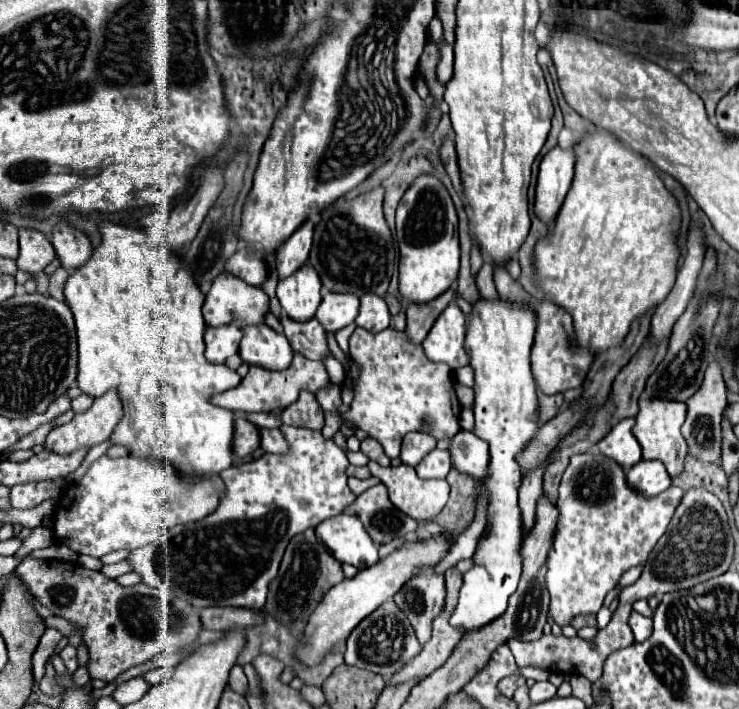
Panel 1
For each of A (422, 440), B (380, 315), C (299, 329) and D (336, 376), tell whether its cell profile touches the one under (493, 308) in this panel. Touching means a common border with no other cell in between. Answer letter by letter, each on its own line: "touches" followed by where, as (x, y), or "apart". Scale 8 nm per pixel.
A: apart
B: apart
C: apart
D: apart

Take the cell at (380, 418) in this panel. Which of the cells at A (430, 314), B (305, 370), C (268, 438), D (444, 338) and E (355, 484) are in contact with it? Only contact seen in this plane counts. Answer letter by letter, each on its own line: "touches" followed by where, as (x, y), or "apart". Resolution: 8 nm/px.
A: touches (409, 341)
B: apart
C: apart
D: touches (433, 361)
E: apart

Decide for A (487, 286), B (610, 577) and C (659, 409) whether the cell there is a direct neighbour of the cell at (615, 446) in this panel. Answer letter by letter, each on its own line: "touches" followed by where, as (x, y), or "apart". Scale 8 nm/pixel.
A: apart
B: touches (609, 457)
C: touches (637, 439)

